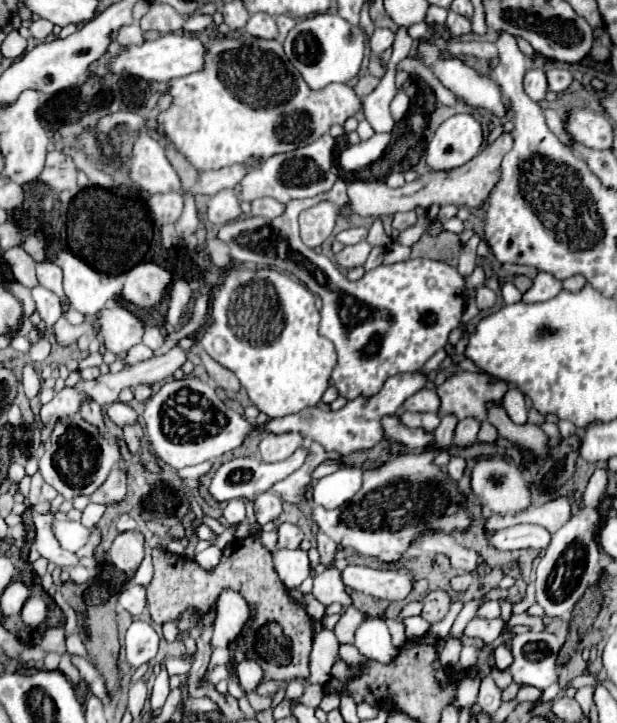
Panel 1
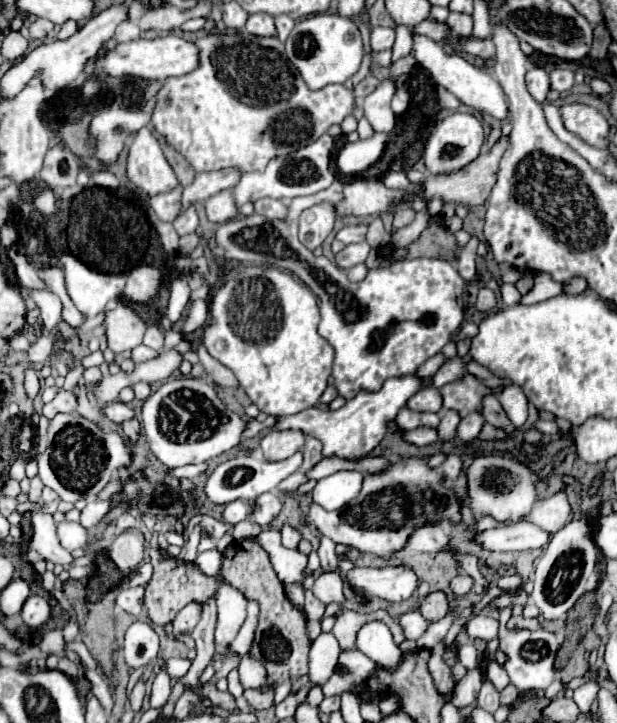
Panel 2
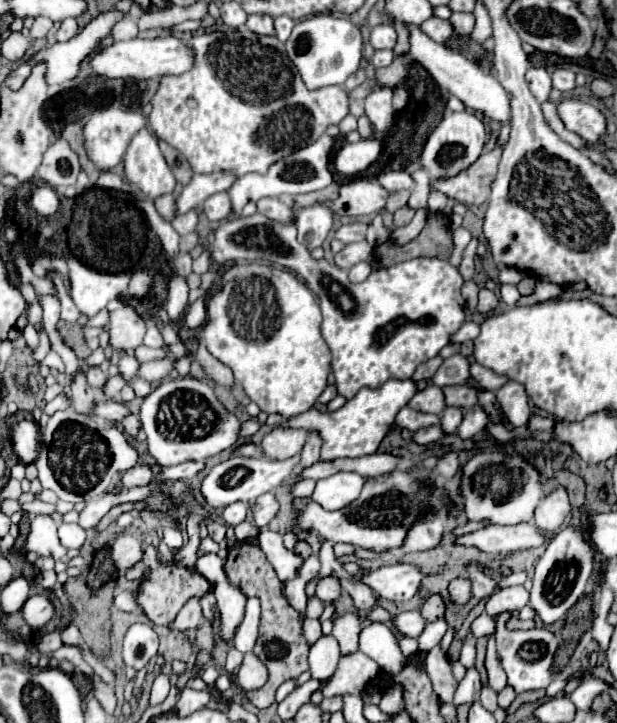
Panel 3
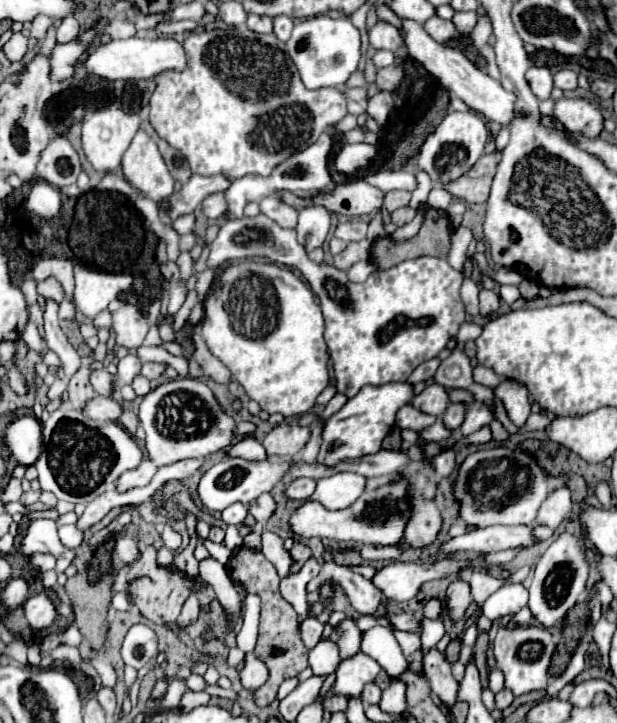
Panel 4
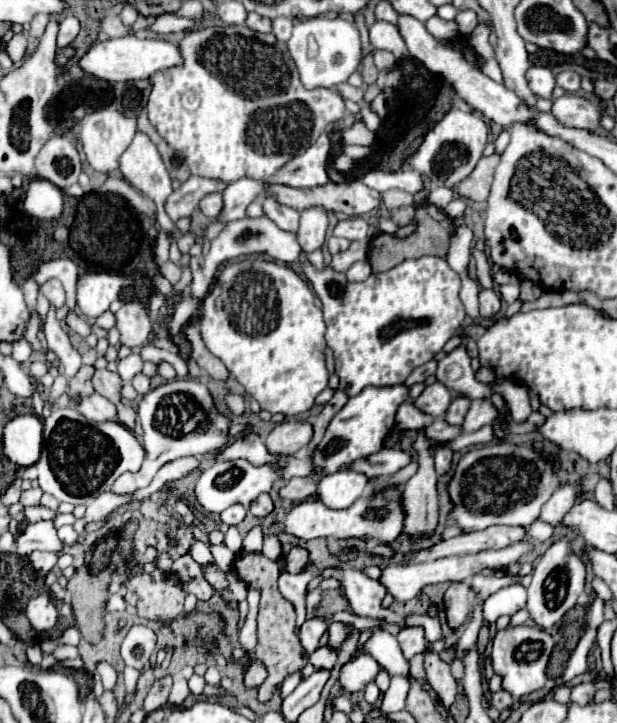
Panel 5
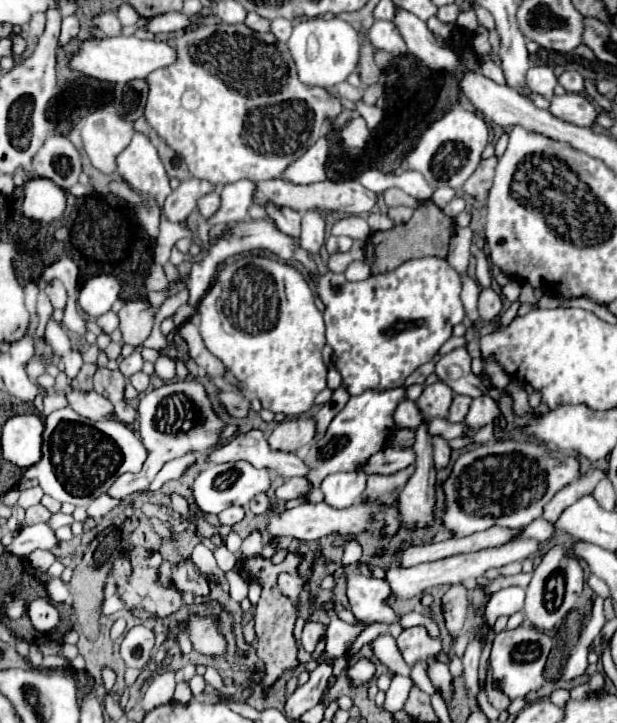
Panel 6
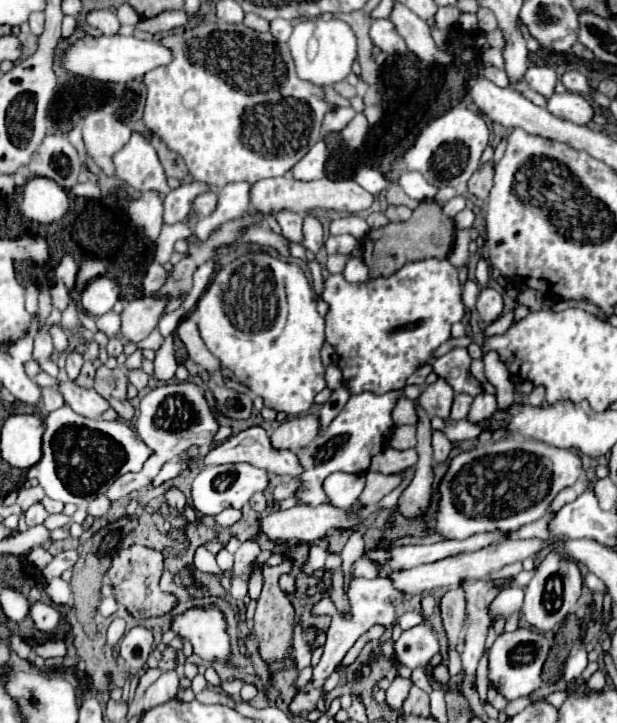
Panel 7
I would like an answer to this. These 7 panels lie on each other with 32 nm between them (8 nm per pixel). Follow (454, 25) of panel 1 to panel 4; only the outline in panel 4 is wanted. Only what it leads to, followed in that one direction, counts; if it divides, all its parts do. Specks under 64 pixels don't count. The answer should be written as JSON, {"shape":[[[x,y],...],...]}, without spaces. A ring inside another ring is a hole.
{"shape":[[[476,12],[456,14],[456,16],[454,16],[454,24],[456,24],[456,28],[458,28],[460,34],[468,36],[468,34],[474,30],[474,26],[476,26]]]}

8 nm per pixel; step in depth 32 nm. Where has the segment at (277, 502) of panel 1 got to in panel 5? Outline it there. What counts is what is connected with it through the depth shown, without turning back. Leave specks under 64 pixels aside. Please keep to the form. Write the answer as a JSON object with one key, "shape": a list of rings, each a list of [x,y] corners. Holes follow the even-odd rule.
{"shape":[[[268,494],[258,496],[258,498],[250,504],[250,512],[252,512],[254,516],[266,516],[266,514],[272,512],[272,508],[274,508],[274,504],[272,504],[272,500],[270,500]]]}

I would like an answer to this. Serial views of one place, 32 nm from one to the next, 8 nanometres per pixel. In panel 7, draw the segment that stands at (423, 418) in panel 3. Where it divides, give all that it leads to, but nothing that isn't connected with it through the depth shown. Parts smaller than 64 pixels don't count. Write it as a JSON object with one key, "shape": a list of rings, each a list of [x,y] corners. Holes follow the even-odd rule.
{"shape":[[[400,396],[394,410],[392,410],[392,420],[396,426],[402,424],[416,424],[416,410],[414,410],[414,402],[408,400],[406,396]]]}

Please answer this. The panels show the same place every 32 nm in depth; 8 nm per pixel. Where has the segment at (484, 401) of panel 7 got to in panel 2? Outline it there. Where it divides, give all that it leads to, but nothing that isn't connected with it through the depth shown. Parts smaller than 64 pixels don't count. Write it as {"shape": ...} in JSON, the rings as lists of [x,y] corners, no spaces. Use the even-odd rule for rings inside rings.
{"shape":[[[472,412],[470,416],[464,416],[458,430],[456,430],[456,438],[460,438],[462,442],[472,442],[480,434],[484,422],[486,420],[480,412]]]}

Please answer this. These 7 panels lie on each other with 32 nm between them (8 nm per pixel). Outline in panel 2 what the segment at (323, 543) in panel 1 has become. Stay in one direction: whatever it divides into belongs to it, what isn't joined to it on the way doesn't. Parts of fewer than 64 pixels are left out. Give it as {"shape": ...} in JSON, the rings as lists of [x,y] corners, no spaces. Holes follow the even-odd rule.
{"shape":[[[320,538],[318,556],[320,556],[320,562],[322,562],[322,572],[340,572],[334,548],[336,548],[336,544],[330,538]]]}

